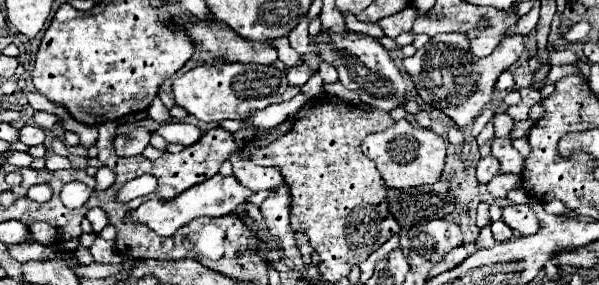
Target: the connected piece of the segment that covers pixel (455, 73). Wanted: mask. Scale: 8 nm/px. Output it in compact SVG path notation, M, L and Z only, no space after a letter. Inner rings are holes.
M440 34L434 36L422 50L412 58L404 60L406 72L412 76L416 90L424 102L432 108L442 110L456 126L464 128L474 122L482 108L490 102L498 76L508 70L524 51L524 36L514 35L502 38L496 50L486 58L476 58L470 52L468 38L464 34ZM478 76L478 78L470 78Z

